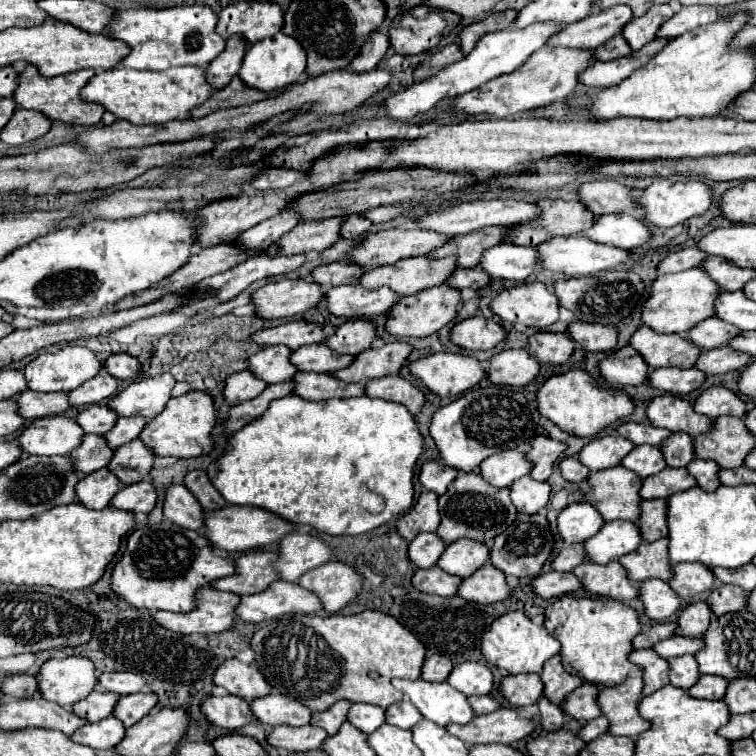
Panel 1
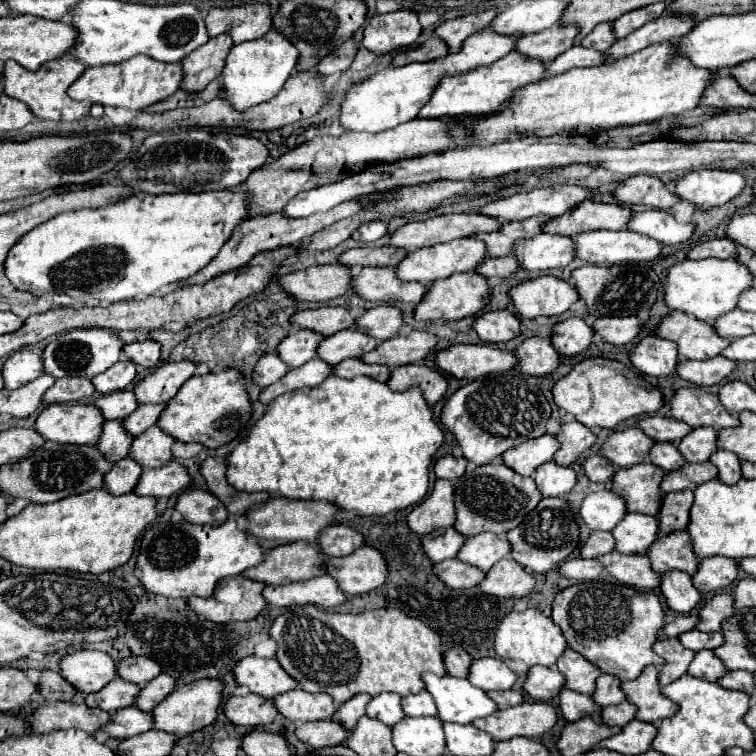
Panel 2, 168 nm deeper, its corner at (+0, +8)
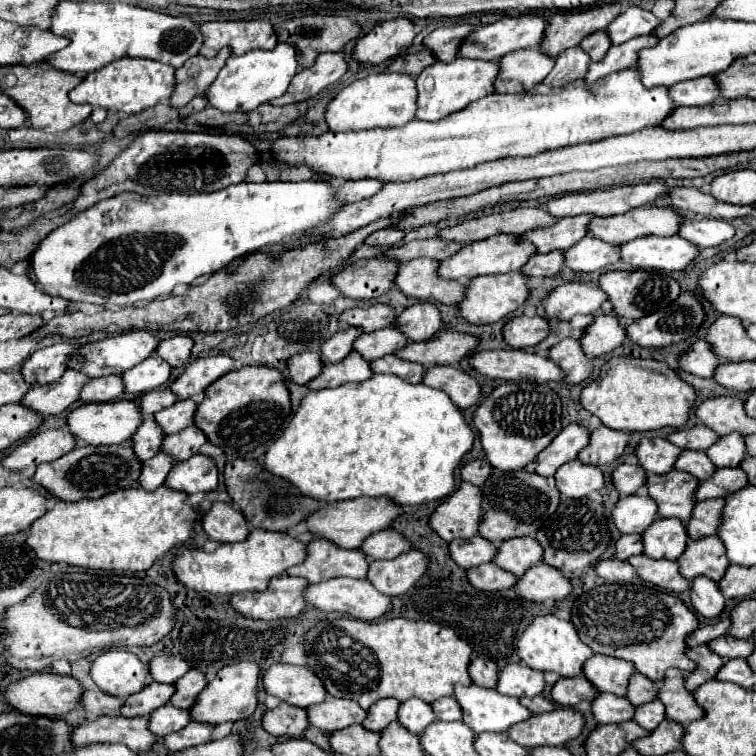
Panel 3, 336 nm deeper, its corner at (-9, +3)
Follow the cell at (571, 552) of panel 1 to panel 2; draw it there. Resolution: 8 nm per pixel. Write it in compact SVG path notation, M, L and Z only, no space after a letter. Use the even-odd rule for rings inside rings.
M593 532L581 548L581 558L597 558L615 550L615 538L611 532Z

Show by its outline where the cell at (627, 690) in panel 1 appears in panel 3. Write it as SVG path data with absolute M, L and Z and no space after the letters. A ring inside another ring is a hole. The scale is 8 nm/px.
M668 669L664 681L658 685L658 699L666 707L666 719L676 723L690 723L702 717L702 709L692 699L690 691L682 687L684 677L678 669Z

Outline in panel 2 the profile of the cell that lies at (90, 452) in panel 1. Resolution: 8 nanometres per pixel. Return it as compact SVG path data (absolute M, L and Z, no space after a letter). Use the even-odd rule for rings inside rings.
M107 420L97 448L101 448L109 462L119 462L129 456L131 442L133 436L123 428L123 420Z

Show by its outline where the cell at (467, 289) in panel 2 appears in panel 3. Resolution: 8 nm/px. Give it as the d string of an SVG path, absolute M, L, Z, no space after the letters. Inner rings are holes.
M518 271L514 273L504 273L504 275L486 275L486 277L474 277L466 285L466 293L462 301L456 305L458 317L466 319L472 325L486 325L486 323L496 323L508 313L514 313L524 299L528 297L528 287L526 287L526 277Z

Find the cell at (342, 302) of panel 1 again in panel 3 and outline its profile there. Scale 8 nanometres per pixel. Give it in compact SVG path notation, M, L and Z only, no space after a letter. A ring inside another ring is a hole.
M412 259L406 263L400 263L394 287L414 299L430 301L430 303L444 303L454 305L464 295L464 281L446 281L436 275L438 261L434 259Z

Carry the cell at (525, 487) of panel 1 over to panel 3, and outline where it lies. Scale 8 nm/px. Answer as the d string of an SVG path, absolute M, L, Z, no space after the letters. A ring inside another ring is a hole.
M578 459L568 461L562 467L558 467L554 479L556 479L556 487L562 499L588 497L592 491L598 491L600 487L604 487L602 471L598 467L584 465Z

